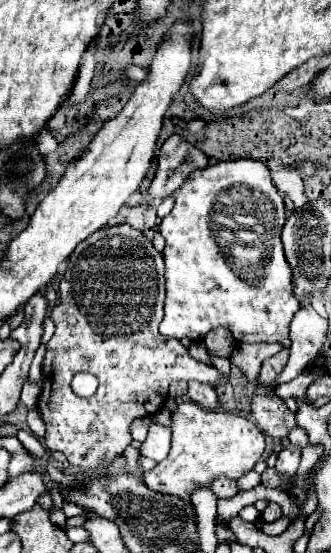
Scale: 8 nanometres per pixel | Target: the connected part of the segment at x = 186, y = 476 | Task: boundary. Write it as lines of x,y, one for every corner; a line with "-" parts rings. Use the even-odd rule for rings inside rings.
182,402
172,412
170,454
152,470
144,472
144,484
150,490
188,500
196,488
210,488
216,478
238,480
254,468
262,458
262,452
264,434
254,422
232,412
216,412
194,402

